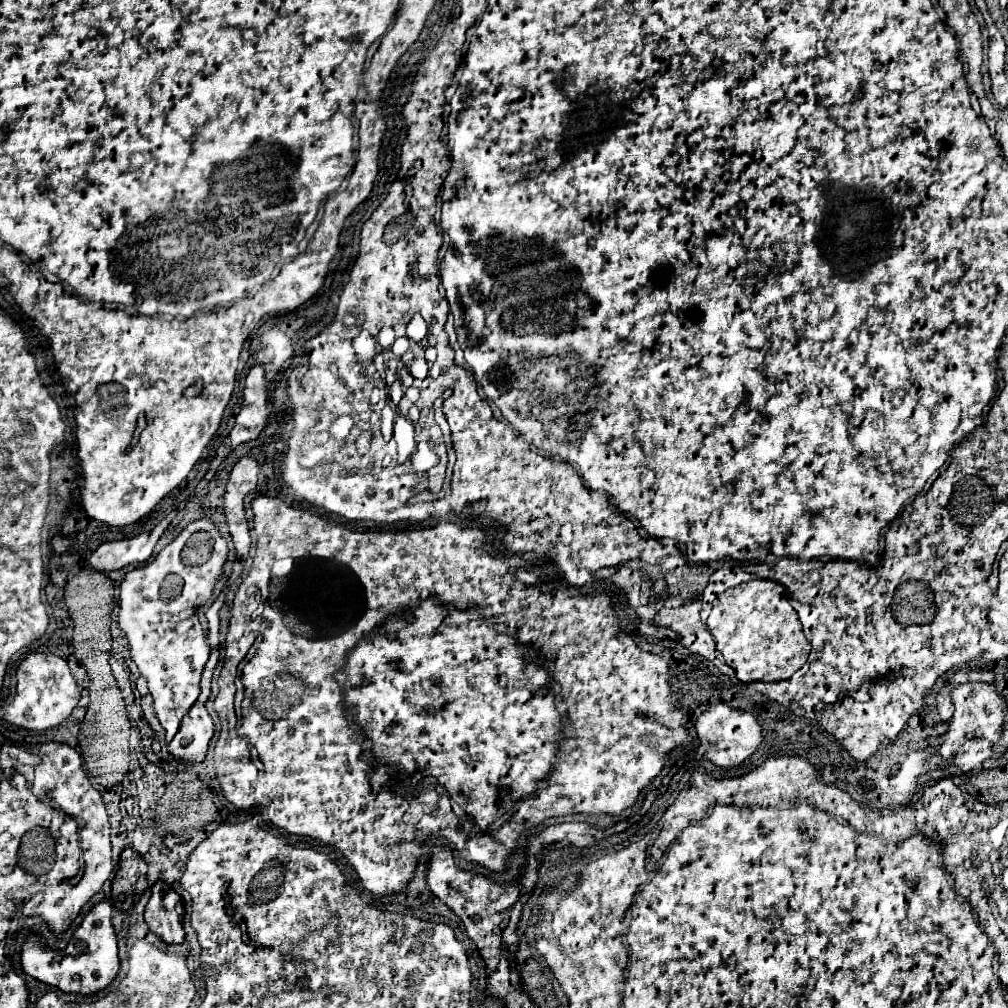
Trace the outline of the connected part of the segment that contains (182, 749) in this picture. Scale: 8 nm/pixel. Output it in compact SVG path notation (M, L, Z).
M214 614L214 620L210 618L210 636L208 642L212 646L212 654L210 660L206 662L204 674L202 674L202 692L196 700L196 704L190 708L190 712L184 716L182 726L178 730L178 734L174 736L174 740L168 744L168 752L176 758L176 760L186 760L190 764L198 764L204 760L206 752L208 752L208 742L214 734L214 722L206 712L206 700L210 696L210 680L212 680L212 670L218 662L220 656L220 638L218 638L218 628L220 628L220 620Z

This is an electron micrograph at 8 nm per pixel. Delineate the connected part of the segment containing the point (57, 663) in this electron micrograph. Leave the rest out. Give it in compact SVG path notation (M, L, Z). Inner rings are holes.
M50 652L30 654L16 672L18 678L18 692L10 704L4 706L5 714L2 716L6 722L22 726L26 730L48 730L64 722L80 700L78 684L68 668L68 664Z

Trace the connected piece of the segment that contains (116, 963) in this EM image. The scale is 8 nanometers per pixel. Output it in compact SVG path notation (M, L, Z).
M102 902L90 910L82 924L78 926L74 934L74 942L68 944L64 952L54 952L46 948L36 936L28 936L24 948L22 948L22 970L48 984L54 986L62 992L72 992L72 994L82 994L90 996L100 990L104 990L120 972L120 958L118 958L118 944L116 944L116 934L112 928L112 910L114 906L110 902Z

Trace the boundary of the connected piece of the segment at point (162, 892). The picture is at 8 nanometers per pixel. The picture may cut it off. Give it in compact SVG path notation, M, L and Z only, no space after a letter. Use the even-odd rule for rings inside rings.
M156 882L152 886L152 898L148 900L144 920L148 928L166 944L184 942L184 928L176 910L178 904L180 896L166 882Z

